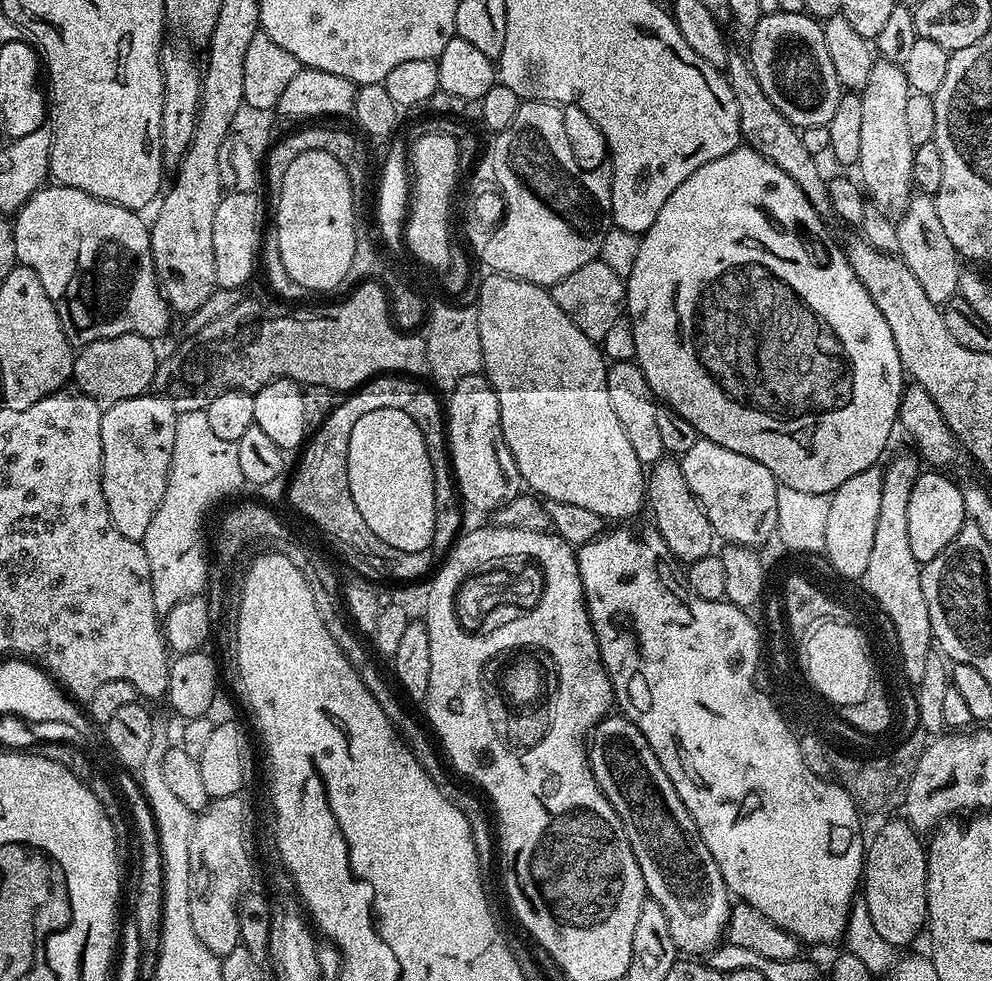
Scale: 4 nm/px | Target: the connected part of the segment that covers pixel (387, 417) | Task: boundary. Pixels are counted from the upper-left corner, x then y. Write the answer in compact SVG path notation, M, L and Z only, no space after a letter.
M392 409L370 410L370 414L362 414L351 431L347 458L348 481L352 483L356 502L380 536L400 548L420 548L425 541L432 541L435 534L434 474L422 433L409 415Z

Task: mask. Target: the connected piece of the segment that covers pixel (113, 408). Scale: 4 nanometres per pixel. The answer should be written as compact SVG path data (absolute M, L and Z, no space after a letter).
M145 394L143 396L135 396L134 398L126 398L117 404L109 404L101 411L102 418L102 490L106 498L106 506L110 510L110 518L114 522L114 526L118 526L118 534L126 534L126 538L131 540L143 541L146 529L150 526L150 518L154 518L154 514L158 510L158 506L162 502L162 494L166 494L166 482L170 474L170 462L174 454L174 426L176 425L176 417L178 413L172 407L172 403L164 399L160 394Z

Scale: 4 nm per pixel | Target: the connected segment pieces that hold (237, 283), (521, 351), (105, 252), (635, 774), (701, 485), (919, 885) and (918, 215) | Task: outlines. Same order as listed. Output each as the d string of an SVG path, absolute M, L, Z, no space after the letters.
M228 190L221 195L220 201L218 202L218 210L214 210L214 278L216 279L217 288L243 289L245 287L244 283L246 283L255 272L257 275L258 261L262 256L262 235L260 236L260 231L264 228L264 204L258 197L259 195L257 195L256 192L233 192Z
M488 274L483 277L478 303L478 330L482 338L484 351L483 375L496 392L500 425L506 446L518 466L518 474L525 485L528 484L535 495L548 502L566 502L570 506L586 506L586 510L594 510L605 521L628 522L631 516L636 516L646 504L646 468L638 462L638 454L630 447L630 438L626 438L626 430L622 430L622 422L614 414L614 406L610 406L610 393L606 390L606 374L608 364L606 357L598 347L597 341L586 338L582 330L554 302L551 291L539 284L531 284L525 280L515 280L513 276Z
M55 182L38 189L20 208L19 212L15 213L14 219L12 220L12 229L14 230L14 246L18 250L20 264L23 267L34 270L34 274L38 274L38 282L42 282L42 287L46 289L46 294L49 296L50 302L54 302L54 310L58 314L58 322L62 322L62 330L66 334L69 344L83 346L90 342L98 342L102 338L114 338L122 334L138 334L142 338L155 341L157 339L156 336L162 335L167 330L170 309L168 307L168 301L160 293L160 283L156 280L156 267L152 261L152 234L150 224L147 219L144 221L140 216L143 215L139 211L131 208L123 208L105 200L99 200L82 190L67 188L66 185Z
M624 715L605 716L592 729L586 747L588 764L592 767L594 778L602 794L606 794L614 806L626 830L630 850L634 850L634 858L642 870L645 893L658 902L658 906L662 906L666 922L670 922L670 936L674 938L677 949L692 958L703 957L725 939L733 901L722 878L722 870L718 870L714 854L706 850L706 842L702 842L702 834L698 834L698 826L690 810L686 810L682 798L678 798L678 790L674 790L666 770L662 770L662 762L658 762L654 750L650 750L642 730L638 730L638 726L634 726L634 722L627 720Z
M697 438L694 446L679 457L680 469L686 477L690 494L698 498L713 533L728 544L741 544L743 548L759 549L768 539L776 536L778 522L778 481L762 462L726 450L718 442Z
M888 818L884 825L876 832L876 837L869 839L866 844L864 853L864 874L862 877L862 902L866 906L866 910L870 910L870 922L874 922L874 930L878 930L878 934L882 938L886 938L886 942L891 944L893 949L900 950L904 948L916 935L925 931L928 922L928 854L926 851L925 841L922 839L921 833L917 832L907 819L892 820L896 818Z
M923 194L913 195L908 201L908 209L896 220L896 229L900 247L898 255L910 270L910 274L918 278L918 286L926 290L926 298L930 298L930 302L934 302L937 306L947 304L957 295L962 264L954 246L950 246L950 238L946 238L946 230L942 227L942 222L938 222L935 199Z

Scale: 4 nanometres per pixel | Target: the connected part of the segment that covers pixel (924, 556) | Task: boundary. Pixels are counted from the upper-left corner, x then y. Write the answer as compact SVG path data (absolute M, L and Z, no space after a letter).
M921 471L920 477L914 482L914 490L910 490L908 529L906 529L910 537L910 551L916 561L923 566L938 558L938 554L942 554L942 550L946 550L946 546L950 546L950 542L958 538L964 523L966 517L961 485L959 483L956 485L943 471Z

